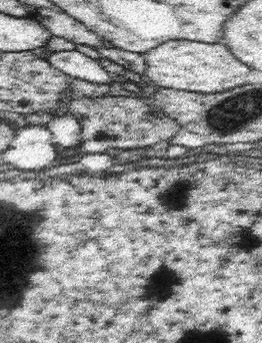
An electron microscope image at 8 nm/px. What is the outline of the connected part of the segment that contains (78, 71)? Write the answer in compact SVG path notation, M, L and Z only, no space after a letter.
M76 49L67 50L67 52L47 53L44 56L53 65L53 68L72 78L81 78L81 80L97 84L109 84L111 82L109 73L99 65L97 59L87 57Z

